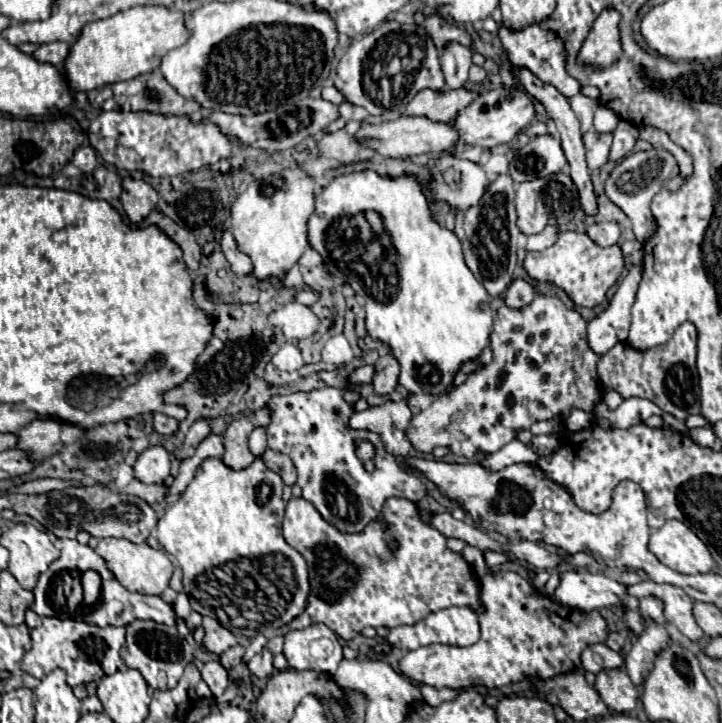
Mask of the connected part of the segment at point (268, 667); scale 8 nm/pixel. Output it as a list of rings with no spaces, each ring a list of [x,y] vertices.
[[[262,648],[262,650],[248,662],[248,668],[250,668],[250,672],[252,672],[254,676],[258,676],[258,678],[270,676],[272,670],[274,670],[270,650],[268,650],[268,648]]]

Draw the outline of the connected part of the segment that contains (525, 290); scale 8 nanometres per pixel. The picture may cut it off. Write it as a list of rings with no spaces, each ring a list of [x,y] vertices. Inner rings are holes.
[[[512,280],[512,284],[506,288],[506,306],[510,308],[522,308],[526,304],[530,304],[534,298],[534,288],[530,282],[526,280]]]

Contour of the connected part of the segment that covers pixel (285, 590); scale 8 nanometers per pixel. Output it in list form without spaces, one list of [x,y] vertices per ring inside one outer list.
[[[256,428],[248,438],[248,446],[254,454],[254,462],[244,470],[228,468],[222,462],[222,458],[206,458],[200,464],[194,480],[184,490],[184,494],[158,520],[156,538],[166,552],[176,556],[184,572],[184,592],[192,598],[194,610],[198,610],[202,616],[204,614],[212,616],[214,610],[216,618],[228,630],[240,636],[254,638],[256,634],[272,634],[274,628],[280,628],[288,624],[292,618],[296,618],[306,608],[310,586],[308,586],[306,560],[282,536],[278,513],[285,513],[286,508],[286,502],[280,496],[284,482],[276,472],[268,470],[266,464],[262,462],[262,454],[268,448],[266,430]]]

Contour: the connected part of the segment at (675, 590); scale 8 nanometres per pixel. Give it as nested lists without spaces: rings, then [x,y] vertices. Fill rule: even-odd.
[[[646,580],[628,586],[628,594],[634,598],[644,598],[644,596],[660,598],[664,604],[664,616],[672,626],[676,626],[690,640],[700,640],[704,636],[704,632],[700,630],[700,626],[692,616],[692,604],[694,604],[692,598],[688,598],[688,594],[684,594],[684,590],[680,590],[678,586],[656,584],[652,580]]]

